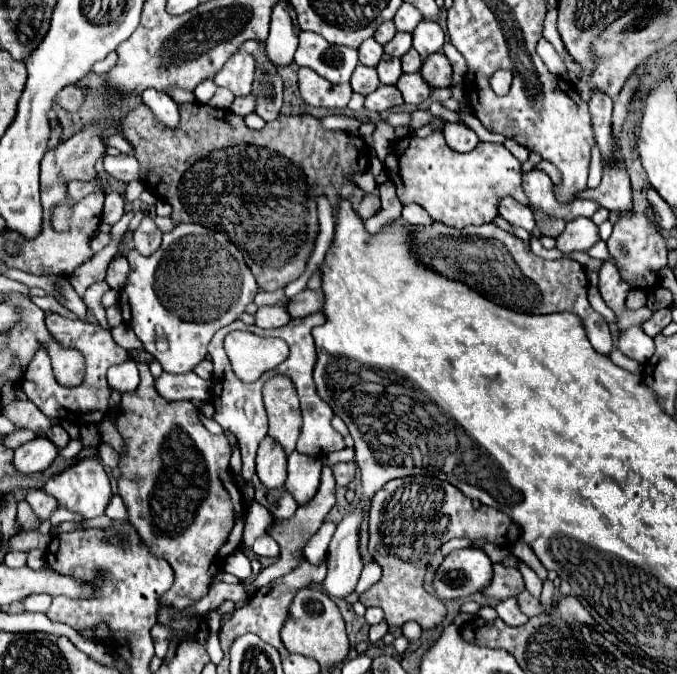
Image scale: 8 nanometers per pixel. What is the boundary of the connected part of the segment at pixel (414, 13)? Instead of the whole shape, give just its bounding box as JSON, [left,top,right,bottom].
[393,3,423,33]

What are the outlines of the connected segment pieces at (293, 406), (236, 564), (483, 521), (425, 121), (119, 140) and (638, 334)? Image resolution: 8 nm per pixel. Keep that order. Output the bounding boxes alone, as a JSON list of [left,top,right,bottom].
[[263,375,301,453],[223,551,253,581],[359,475,521,629],[410,110,434,129],[105,135,133,153],[619,325,655,363]]

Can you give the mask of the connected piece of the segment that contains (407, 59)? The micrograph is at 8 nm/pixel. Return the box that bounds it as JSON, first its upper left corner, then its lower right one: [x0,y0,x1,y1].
[401,49,421,73]

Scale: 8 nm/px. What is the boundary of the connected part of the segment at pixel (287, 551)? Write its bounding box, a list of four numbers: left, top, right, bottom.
[253,465,335,587]

